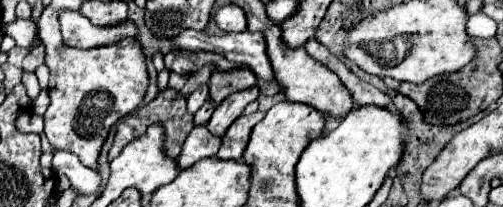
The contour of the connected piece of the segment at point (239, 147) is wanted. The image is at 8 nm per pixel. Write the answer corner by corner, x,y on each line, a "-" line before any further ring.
255,112
255,114
249,114
249,116
241,116
233,126
227,128
227,132
223,134
223,144
217,152
217,158
221,160
239,160
245,152
245,146
249,142
249,136
251,136
251,130
257,122
263,120
263,112

